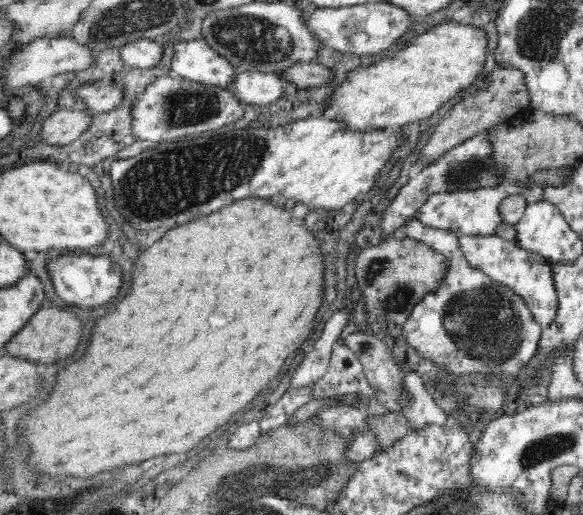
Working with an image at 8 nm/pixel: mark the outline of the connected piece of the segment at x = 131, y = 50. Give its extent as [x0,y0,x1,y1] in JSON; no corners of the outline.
[118,39,163,70]

